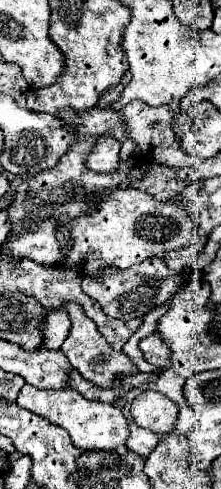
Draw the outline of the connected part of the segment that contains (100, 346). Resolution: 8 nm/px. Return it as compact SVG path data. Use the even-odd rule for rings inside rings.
M63 302L61 308L69 314L69 320L71 320L71 330L69 330L69 336L67 340L63 342L61 350L63 354L69 358L69 362L81 372L81 376L85 376L87 380L91 380L93 384L99 384L99 386L111 386L113 380L117 376L123 376L123 374L135 374L137 372L137 366L131 362L131 358L123 352L113 352L113 348L107 346L107 340L103 338L103 334L97 330L97 324L85 316L85 312L81 310L79 304L75 302ZM105 356L105 362L101 362L99 358Z

